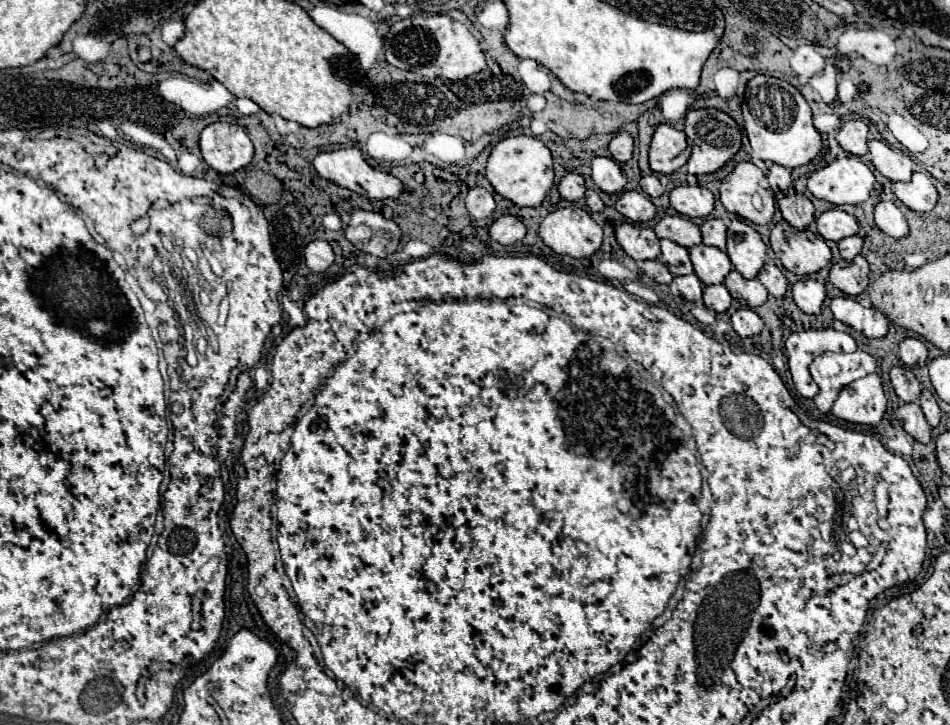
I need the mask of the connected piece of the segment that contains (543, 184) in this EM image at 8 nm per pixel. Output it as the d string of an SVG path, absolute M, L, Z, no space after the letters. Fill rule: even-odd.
M508 135L494 145L486 165L486 179L504 199L520 207L538 207L554 183L552 153L534 135Z

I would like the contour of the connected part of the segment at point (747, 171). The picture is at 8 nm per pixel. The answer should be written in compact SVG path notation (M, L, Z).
M750 161L736 163L728 173L726 181L720 185L720 201L738 217L754 223L766 225L770 223L776 207L774 197L762 185L764 173Z

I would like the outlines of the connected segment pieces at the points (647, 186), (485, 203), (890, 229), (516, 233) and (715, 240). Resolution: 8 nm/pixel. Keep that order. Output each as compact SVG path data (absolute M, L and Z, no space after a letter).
M642 175L640 187L642 187L642 191L648 193L650 197L660 197L660 195L664 193L664 189L662 189L662 185L660 185L660 181L658 181L656 175Z
M474 187L466 195L466 209L476 219L486 219L494 213L494 195L484 187Z
M880 201L874 209L874 221L876 225L888 233L890 237L904 237L908 235L908 225L902 215L902 211L892 201Z
M514 215L498 217L490 227L490 237L500 245L512 245L516 241L522 241L524 235L526 235L526 225Z
M716 217L706 219L702 223L700 231L702 231L702 243L704 245L714 245L714 247L726 251L726 225L722 219L716 219Z

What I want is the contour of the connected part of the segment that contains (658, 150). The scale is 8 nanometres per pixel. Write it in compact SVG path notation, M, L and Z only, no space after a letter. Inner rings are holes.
M660 123L654 131L652 145L650 145L650 167L654 173L670 175L680 165L674 159L688 147L686 133L674 129L668 123Z

